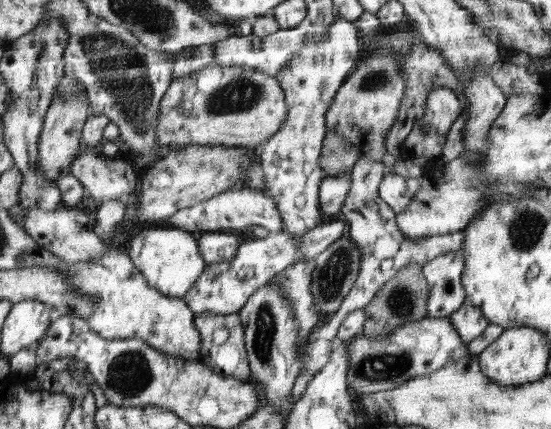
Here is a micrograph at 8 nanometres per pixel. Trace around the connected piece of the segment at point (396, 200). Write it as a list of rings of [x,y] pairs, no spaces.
[[[385,173],[380,185],[383,201],[397,215],[404,213],[410,199],[415,197],[419,188],[419,178]]]

